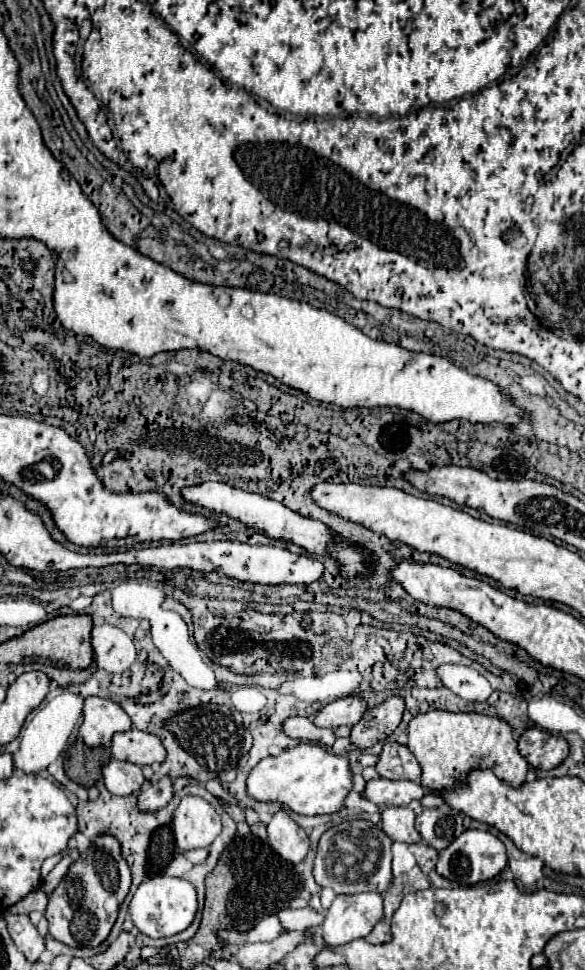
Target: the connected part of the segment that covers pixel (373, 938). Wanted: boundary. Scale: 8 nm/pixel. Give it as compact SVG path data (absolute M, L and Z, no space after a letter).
M380 921L372 933L366 937L368 943L374 943L374 945L380 945L380 943L388 943L392 939L392 931L390 931L390 923L386 921Z

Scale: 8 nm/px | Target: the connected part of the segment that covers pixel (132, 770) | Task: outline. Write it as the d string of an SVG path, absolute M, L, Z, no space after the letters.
M112 759L108 765L102 767L102 777L104 777L106 789L114 795L136 793L142 789L146 781L138 765L128 761L116 761L116 759Z

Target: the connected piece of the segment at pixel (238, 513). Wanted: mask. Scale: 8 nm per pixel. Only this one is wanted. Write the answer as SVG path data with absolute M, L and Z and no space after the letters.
M202 483L202 485L196 485L196 487L186 487L182 491L182 497L190 503L198 503L206 509L212 509L216 513L224 513L228 517L234 517L242 523L246 523L248 527L252 527L254 531L258 533L264 533L268 537L274 537L274 539L286 539L286 541L292 541L304 549L308 549L308 553L316 553L316 555L332 555L338 563L340 563L340 569L342 569L342 575L346 577L354 577L354 575L360 575L364 573L364 565L362 565L362 555L358 553L358 549L354 547L346 547L338 537L334 537L334 533L330 533L330 529L326 529L326 525L322 525L320 521L314 521L314 519L308 519L308 517L302 517L290 509L286 509L282 503L278 501L270 501L262 495L256 495L256 493L246 493L246 491L240 491L240 489L234 489L230 485L224 485L224 483Z

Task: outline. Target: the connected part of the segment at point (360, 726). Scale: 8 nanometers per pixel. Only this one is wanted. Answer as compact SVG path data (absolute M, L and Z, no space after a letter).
M398 695L388 697L380 705L368 709L362 719L352 727L352 743L360 749L366 749L382 739L386 739L402 721L404 713L404 699Z

